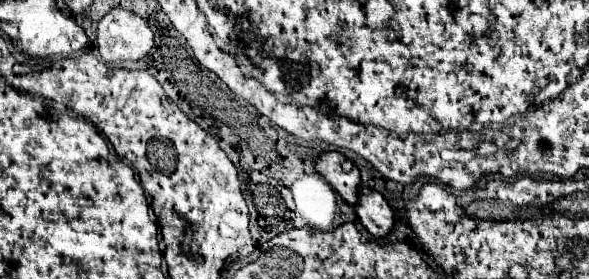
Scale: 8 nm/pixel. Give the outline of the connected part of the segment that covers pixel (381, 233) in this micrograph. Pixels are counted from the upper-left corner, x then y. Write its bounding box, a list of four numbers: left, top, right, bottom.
[356,184,394,238]

